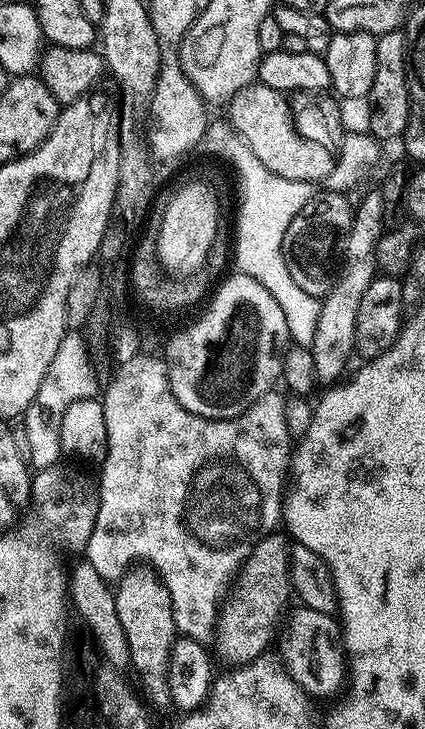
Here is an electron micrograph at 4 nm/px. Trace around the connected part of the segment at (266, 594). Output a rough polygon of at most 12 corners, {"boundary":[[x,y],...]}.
{"boundary":[[289,537],[252,547],[219,605],[215,655],[269,651],[292,592]]}

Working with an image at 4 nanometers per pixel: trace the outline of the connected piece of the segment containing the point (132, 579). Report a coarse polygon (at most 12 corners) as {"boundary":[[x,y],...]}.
{"boundary":[[148,566],[114,591],[133,671],[167,685],[178,634],[170,592]]}

